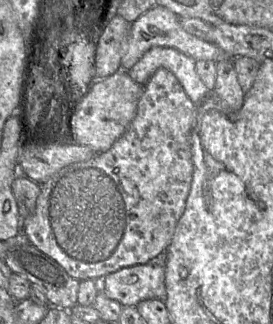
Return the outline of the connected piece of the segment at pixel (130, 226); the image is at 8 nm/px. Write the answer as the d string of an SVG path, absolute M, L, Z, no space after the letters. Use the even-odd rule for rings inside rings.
M159 68L143 86L142 94L137 105L135 118L127 131L112 145L112 147L96 155L88 161L68 165L58 171L41 185L34 212L21 221L21 231L28 242L56 262L74 279L84 281L98 279L114 273L124 267L146 264L152 260L161 260L175 234L177 224L185 210L186 200L190 191L193 177L193 161L191 148L191 132L196 119L196 106L187 96L184 88L175 75L165 68Z

